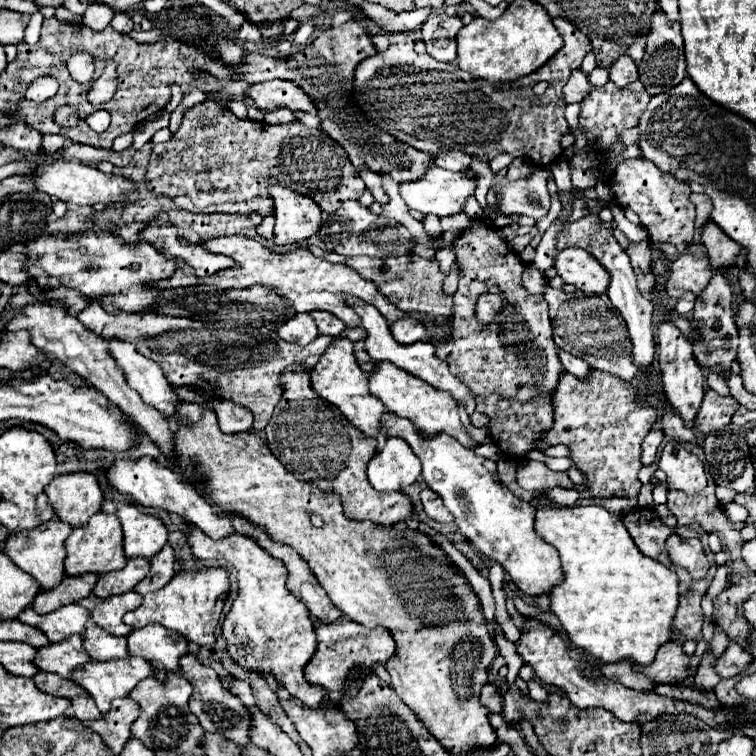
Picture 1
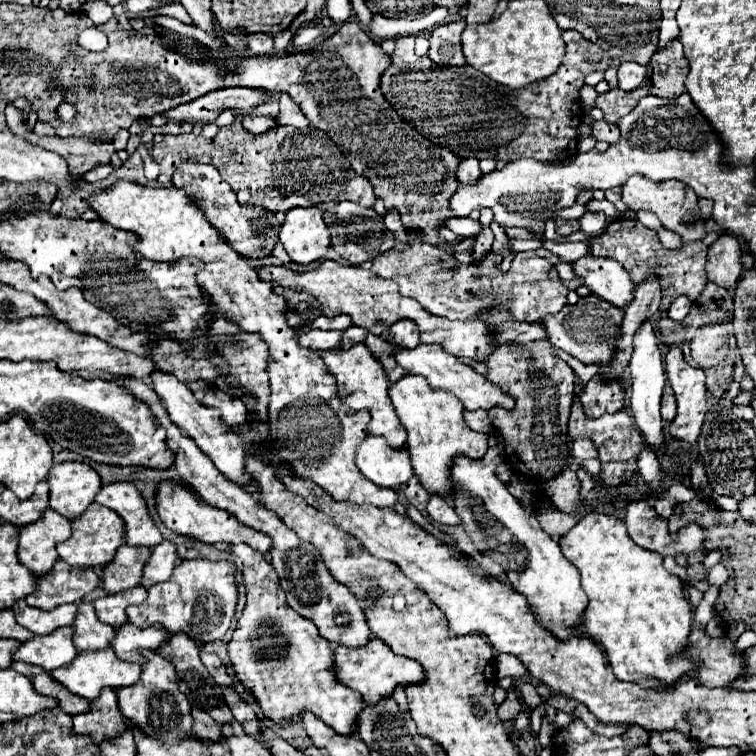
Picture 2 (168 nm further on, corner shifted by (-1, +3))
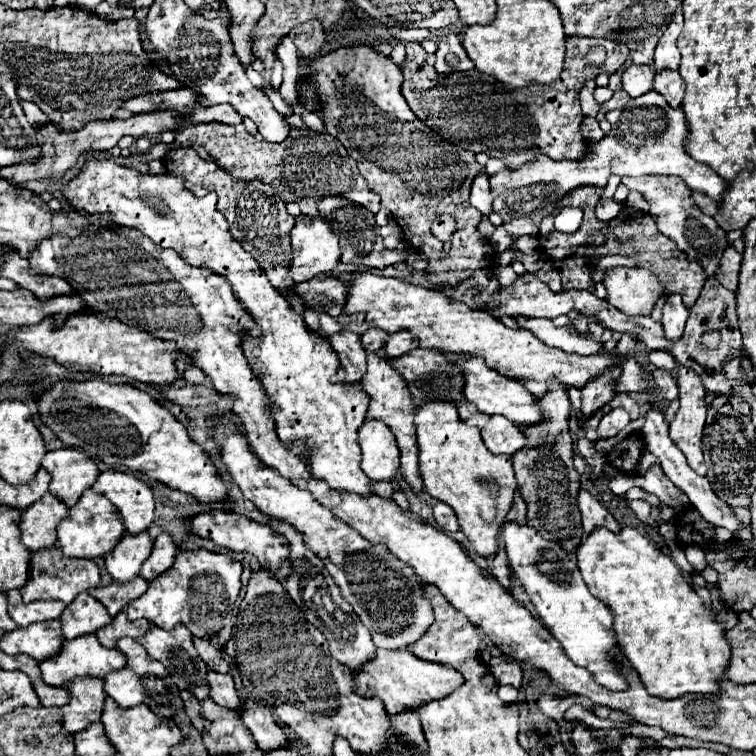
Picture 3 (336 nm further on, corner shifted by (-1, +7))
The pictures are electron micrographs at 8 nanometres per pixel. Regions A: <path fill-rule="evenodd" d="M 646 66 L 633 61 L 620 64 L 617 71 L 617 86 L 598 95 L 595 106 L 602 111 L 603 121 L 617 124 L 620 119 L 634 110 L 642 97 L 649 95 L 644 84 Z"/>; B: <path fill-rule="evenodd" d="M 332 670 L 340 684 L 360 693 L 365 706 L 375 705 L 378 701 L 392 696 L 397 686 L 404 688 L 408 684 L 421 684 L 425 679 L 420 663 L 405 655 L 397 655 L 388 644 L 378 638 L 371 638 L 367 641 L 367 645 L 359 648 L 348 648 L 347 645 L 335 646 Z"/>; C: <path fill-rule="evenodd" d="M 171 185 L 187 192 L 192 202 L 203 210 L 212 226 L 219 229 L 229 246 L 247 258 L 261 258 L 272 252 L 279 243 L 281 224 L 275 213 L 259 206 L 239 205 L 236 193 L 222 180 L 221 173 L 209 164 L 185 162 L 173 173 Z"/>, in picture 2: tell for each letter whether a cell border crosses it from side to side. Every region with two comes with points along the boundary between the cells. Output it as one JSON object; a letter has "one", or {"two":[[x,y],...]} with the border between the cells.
{"A":{"two":[[643,84],[631,90],[625,90],[617,86]]},"B":"one","C":"one"}

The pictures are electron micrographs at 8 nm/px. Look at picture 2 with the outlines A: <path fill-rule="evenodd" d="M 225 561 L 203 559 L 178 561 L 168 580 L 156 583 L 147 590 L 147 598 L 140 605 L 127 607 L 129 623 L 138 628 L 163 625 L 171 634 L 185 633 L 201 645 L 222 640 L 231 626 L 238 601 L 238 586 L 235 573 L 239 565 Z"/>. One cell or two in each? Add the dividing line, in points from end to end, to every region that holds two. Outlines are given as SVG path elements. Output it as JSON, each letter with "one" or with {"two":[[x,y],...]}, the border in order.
{"A":"one"}

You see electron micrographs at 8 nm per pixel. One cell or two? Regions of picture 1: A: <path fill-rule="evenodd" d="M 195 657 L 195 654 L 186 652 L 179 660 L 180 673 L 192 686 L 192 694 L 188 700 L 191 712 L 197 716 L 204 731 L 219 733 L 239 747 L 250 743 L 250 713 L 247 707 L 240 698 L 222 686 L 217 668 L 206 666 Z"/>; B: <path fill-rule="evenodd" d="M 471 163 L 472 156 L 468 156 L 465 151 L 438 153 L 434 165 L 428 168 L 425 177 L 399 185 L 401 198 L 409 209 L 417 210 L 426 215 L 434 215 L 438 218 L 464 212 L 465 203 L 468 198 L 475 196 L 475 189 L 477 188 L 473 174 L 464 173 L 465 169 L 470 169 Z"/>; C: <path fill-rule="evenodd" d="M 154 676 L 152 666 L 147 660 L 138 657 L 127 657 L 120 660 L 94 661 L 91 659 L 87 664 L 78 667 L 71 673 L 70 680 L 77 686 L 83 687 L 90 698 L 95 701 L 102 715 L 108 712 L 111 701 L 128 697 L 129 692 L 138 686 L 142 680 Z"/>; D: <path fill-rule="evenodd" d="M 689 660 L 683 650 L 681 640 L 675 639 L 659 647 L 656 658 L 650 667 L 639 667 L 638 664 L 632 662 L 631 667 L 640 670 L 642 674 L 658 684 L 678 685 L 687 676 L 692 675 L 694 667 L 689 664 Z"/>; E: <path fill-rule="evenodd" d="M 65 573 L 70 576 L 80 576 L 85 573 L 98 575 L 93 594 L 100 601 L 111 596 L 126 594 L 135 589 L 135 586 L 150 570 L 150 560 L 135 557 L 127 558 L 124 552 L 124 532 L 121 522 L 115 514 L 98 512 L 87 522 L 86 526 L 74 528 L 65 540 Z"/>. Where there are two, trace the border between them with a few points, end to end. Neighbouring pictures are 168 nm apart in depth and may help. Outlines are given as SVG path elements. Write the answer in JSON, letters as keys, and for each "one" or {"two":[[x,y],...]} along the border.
{"A":"one","B":{"two":[[434,165],[455,172],[463,172]]},"C":"one","D":"one","E":{"two":[[128,558],[120,569],[98,575]]}}

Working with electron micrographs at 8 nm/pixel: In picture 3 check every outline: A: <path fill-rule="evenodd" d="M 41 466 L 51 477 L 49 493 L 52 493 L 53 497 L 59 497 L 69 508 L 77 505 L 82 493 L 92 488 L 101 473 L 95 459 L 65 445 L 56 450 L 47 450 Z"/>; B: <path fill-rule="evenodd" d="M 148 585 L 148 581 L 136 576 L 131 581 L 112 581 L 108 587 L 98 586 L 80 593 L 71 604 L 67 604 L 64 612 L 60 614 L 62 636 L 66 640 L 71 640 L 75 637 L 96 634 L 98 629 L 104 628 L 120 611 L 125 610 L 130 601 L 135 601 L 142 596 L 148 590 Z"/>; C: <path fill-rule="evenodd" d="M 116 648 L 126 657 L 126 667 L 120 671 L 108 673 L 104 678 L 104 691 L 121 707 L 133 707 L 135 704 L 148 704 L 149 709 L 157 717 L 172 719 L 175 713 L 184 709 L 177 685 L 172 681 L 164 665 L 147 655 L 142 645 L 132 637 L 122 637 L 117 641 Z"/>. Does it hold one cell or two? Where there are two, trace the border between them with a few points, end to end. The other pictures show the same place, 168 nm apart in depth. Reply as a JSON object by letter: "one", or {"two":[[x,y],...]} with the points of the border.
{"A":"one","B":{"two":[[87,592],[102,605],[113,617]]},"C":"one"}

